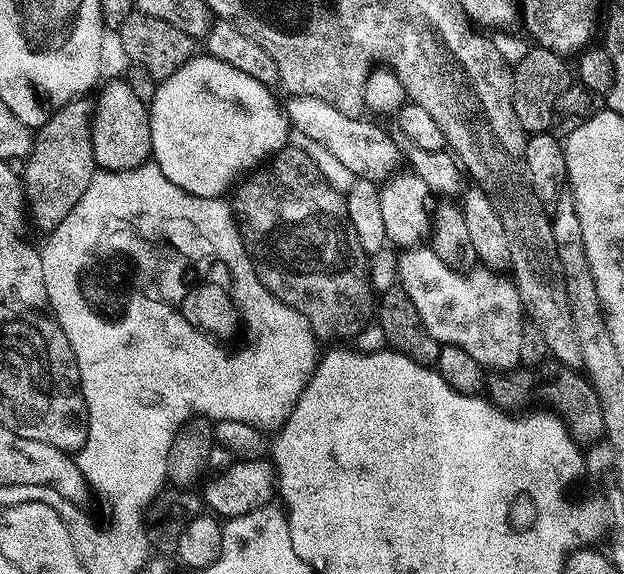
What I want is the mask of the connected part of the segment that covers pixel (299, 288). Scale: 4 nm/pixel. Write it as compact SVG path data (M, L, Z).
M292 146L275 152L267 162L239 180L230 195L232 216L236 218L236 228L240 230L254 273L264 288L298 313L316 303L322 317L314 319L313 333L322 333L322 341L328 341L328 333L338 333L338 341L348 341L371 319L373 322L378 311L378 299L370 274L370 255L362 249L358 233L354 233L354 225L350 225L345 192L335 191L324 180L319 165L306 152Z

